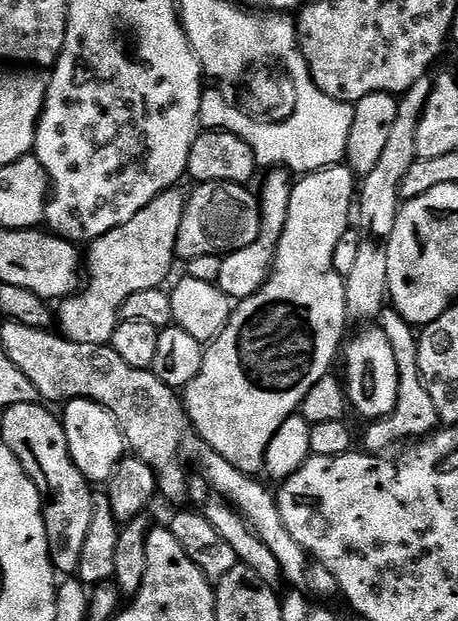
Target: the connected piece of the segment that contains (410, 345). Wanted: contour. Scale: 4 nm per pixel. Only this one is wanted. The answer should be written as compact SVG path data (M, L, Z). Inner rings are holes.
M394 307L384 308L377 318L378 328L385 331L389 344L393 347L393 355L397 359L399 386L397 387L397 407L389 411L380 421L370 422L363 433L362 448L372 455L383 455L394 445L402 446L408 439L430 437L440 428L437 407L433 404L433 395L425 387L419 370L419 338L413 326L402 317Z

